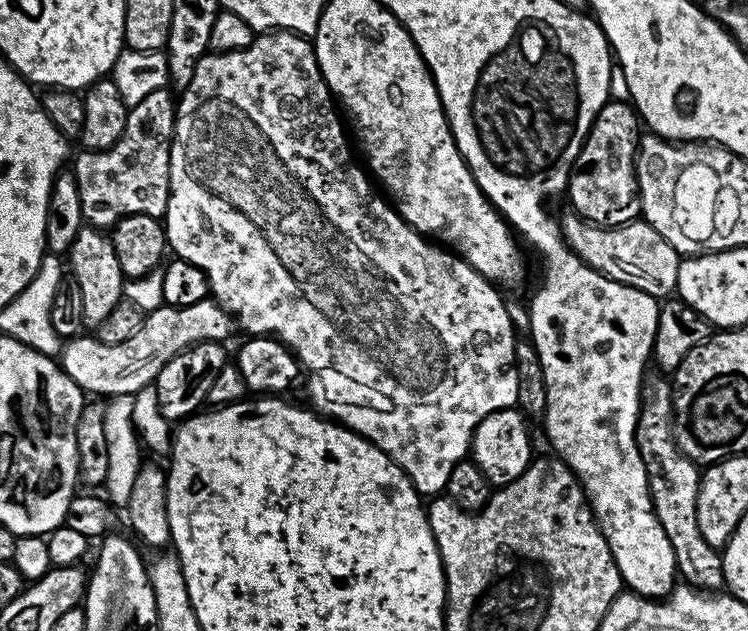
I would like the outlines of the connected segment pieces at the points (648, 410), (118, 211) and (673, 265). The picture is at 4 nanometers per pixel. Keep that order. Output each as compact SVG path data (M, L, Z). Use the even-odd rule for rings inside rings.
M656 370L649 371L640 384L640 426L637 429L637 439L640 442L640 453L646 466L652 505L666 538L670 538L679 579L685 585L701 590L723 589L725 587L724 561L721 553L710 547L706 538L702 538L702 530L698 530L698 510L696 507L698 506L698 490L700 489L702 472L696 461L691 460L687 451L676 441L676 421L672 410L672 385L667 375Z
M168 88L154 90L154 94L146 94L142 102L131 105L128 109L126 126L122 130L122 138L101 152L80 150L76 156L74 171L78 182L78 198L82 198L82 214L91 227L108 230L117 224L123 216L163 217L168 205L170 190L170 146L172 131L175 130L177 101L172 100Z
M571 210L565 212L565 216L561 215L558 220L560 234L581 262L589 264L595 272L600 272L609 280L625 284L634 290L642 290L657 298L668 298L676 292L678 270L682 257L679 252L674 250L674 246L670 246L670 242L666 242L666 238L662 238L662 234L658 234L658 230L654 230L654 226L650 226L642 218L637 218L631 220L629 224L619 224L613 228L601 228L599 224L590 224L587 220L580 219L576 212Z

